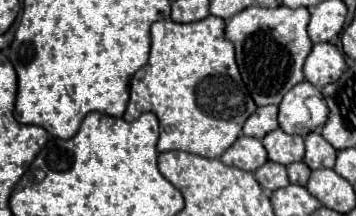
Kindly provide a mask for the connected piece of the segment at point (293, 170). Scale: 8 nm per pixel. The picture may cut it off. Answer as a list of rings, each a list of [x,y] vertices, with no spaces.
[[[294,162],[294,164],[288,166],[288,180],[290,180],[292,184],[306,186],[308,176],[310,176],[310,168],[308,168],[304,162]]]

